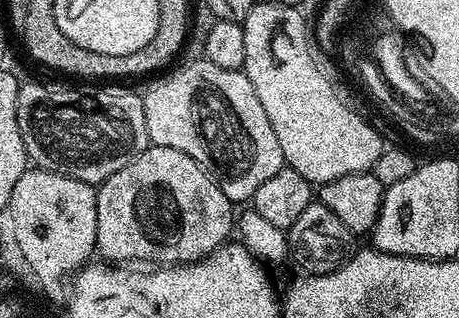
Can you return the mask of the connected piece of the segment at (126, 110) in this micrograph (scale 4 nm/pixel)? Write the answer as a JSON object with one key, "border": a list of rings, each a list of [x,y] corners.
{"border":[[[24,81],[19,87],[19,95],[17,96],[17,124],[21,128],[21,136],[23,143],[27,149],[27,157],[36,167],[45,170],[56,170],[59,174],[67,174],[71,178],[76,178],[82,182],[98,184],[103,182],[109,176],[113,176],[113,172],[117,172],[121,168],[125,168],[125,164],[139,155],[139,153],[147,149],[149,143],[147,141],[147,129],[145,128],[145,108],[143,107],[143,99],[138,93],[134,94],[131,90],[126,90],[123,84],[71,84],[75,86],[66,86],[63,82],[26,82]]]}

